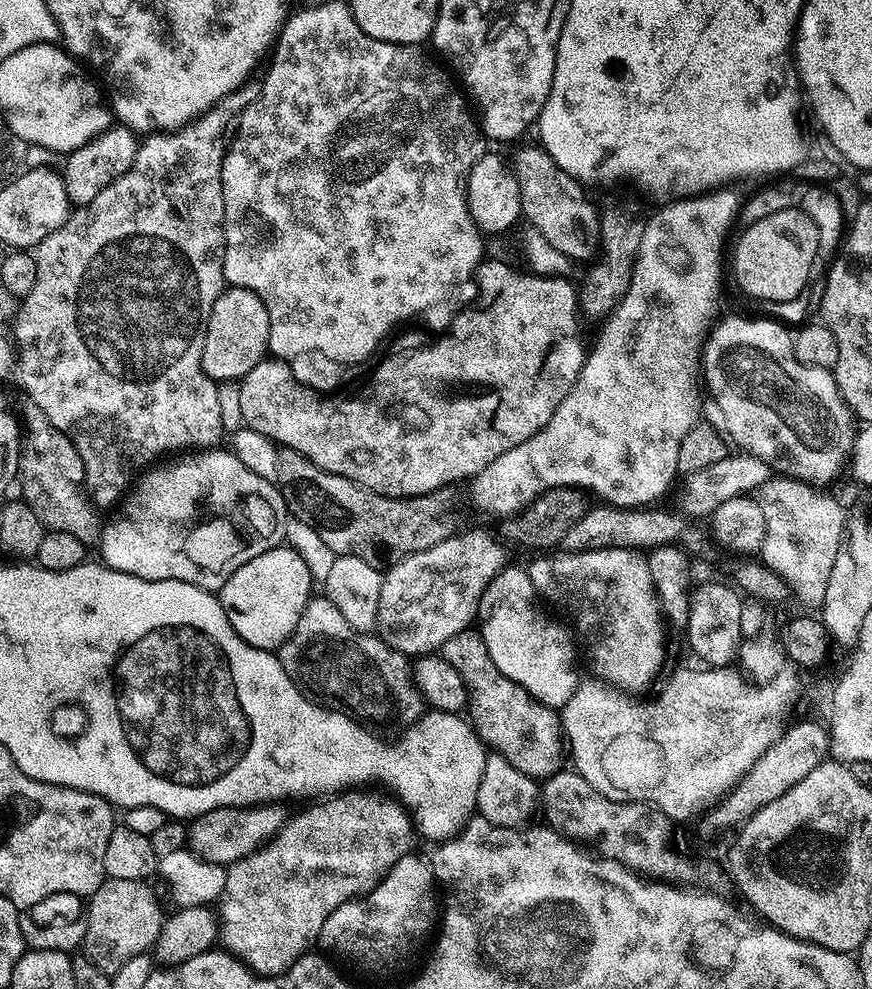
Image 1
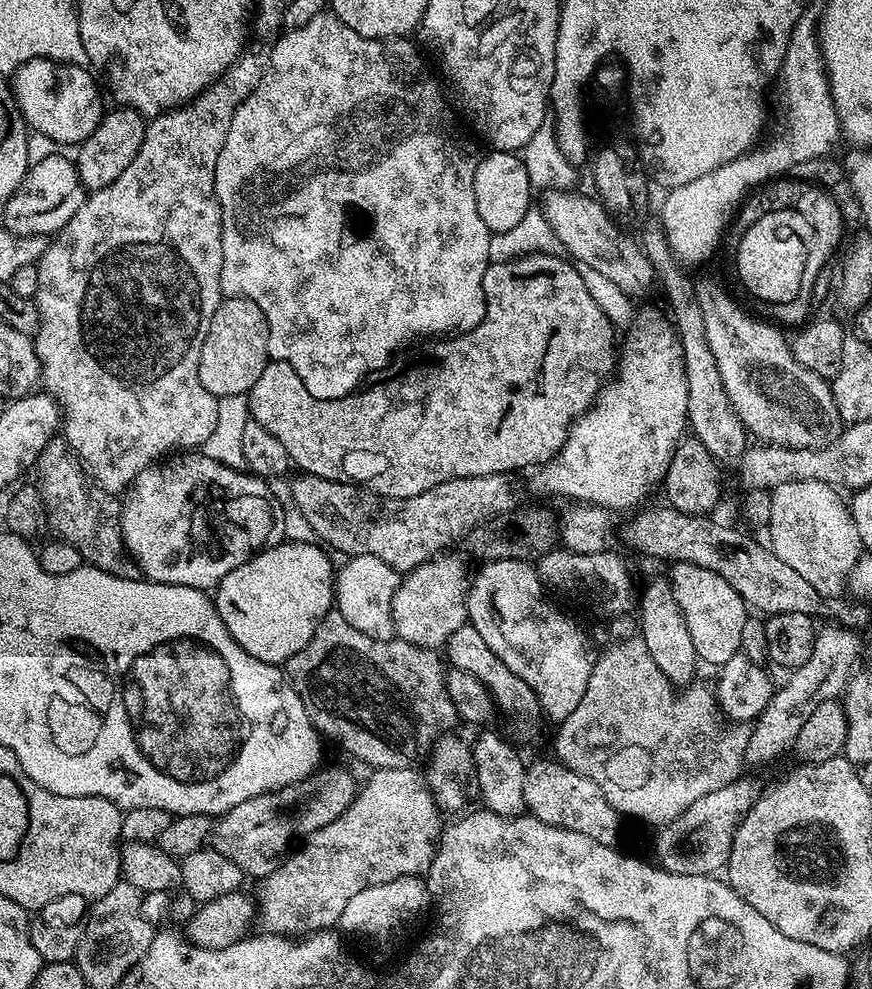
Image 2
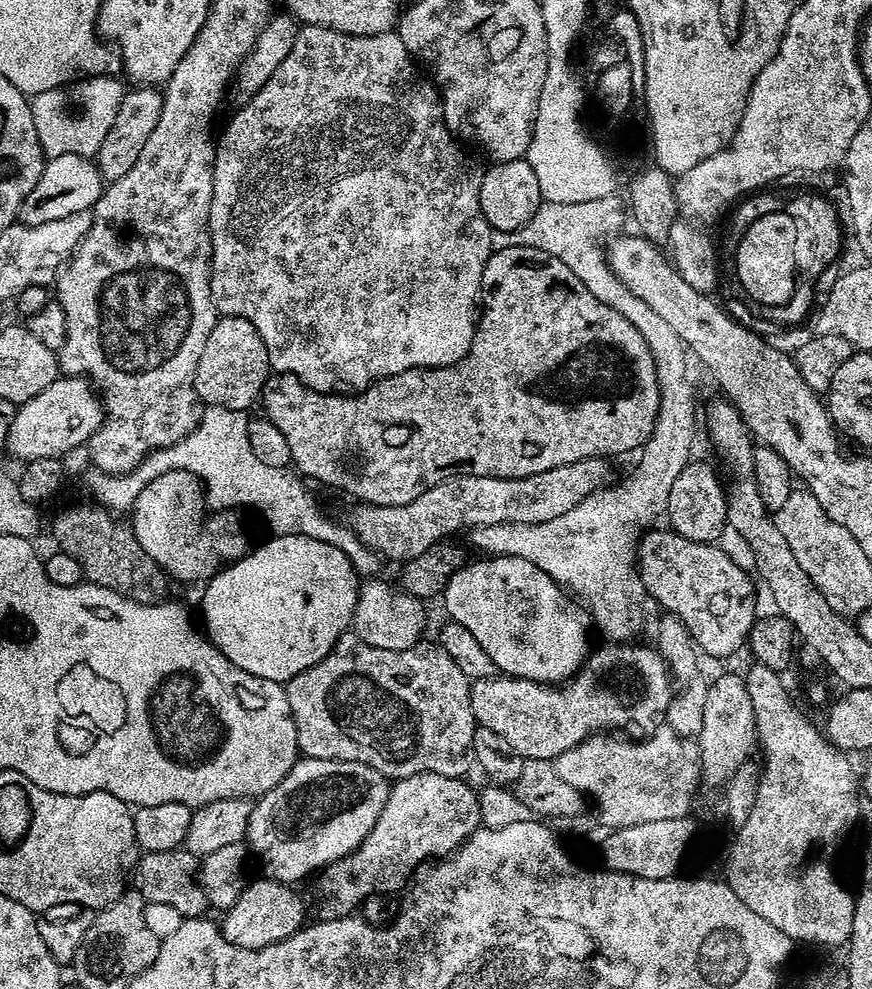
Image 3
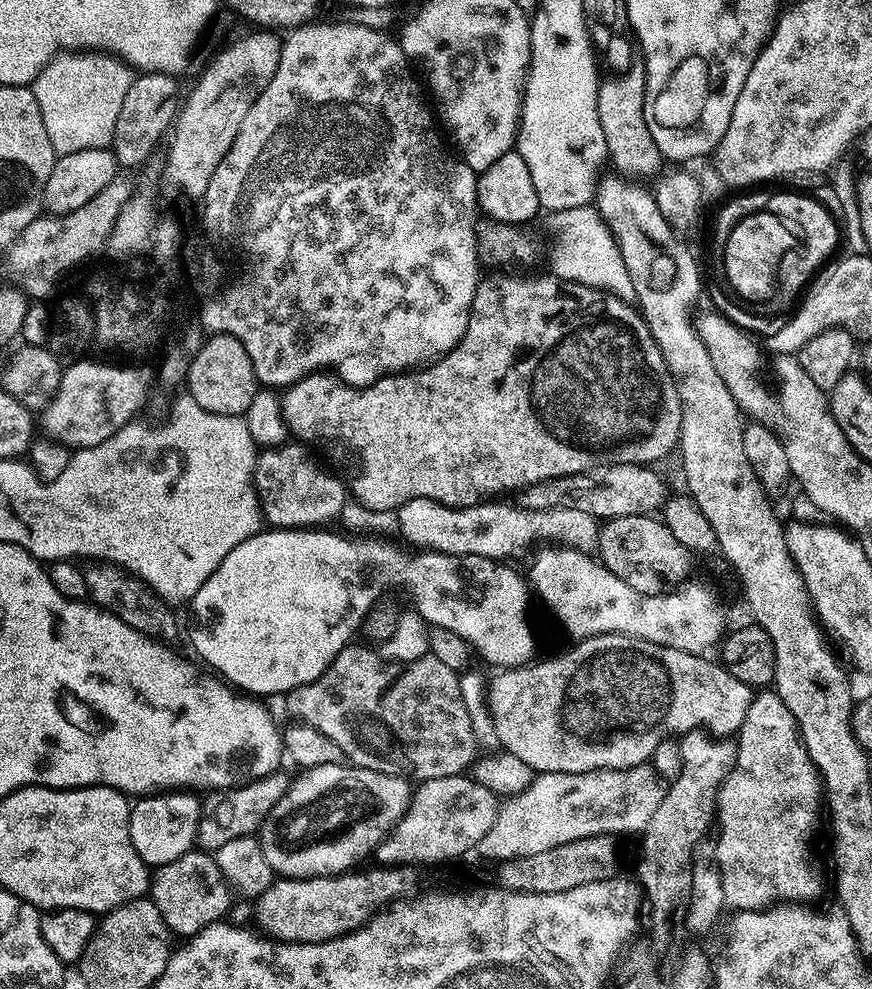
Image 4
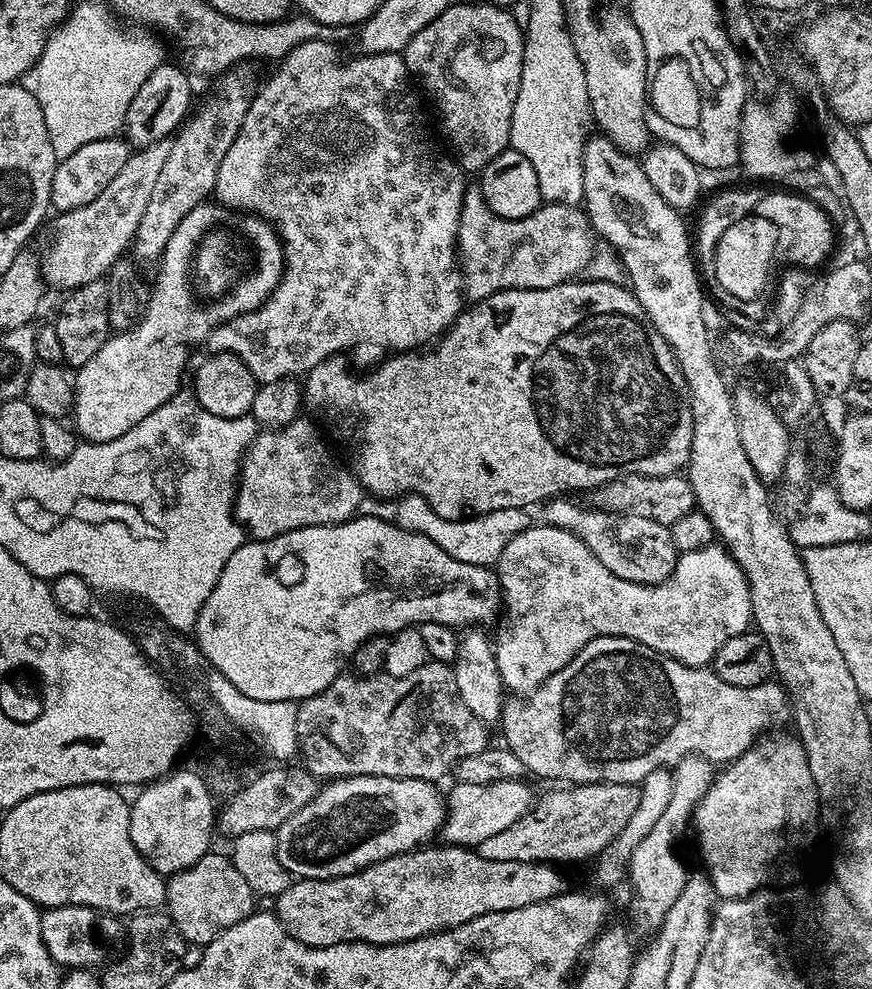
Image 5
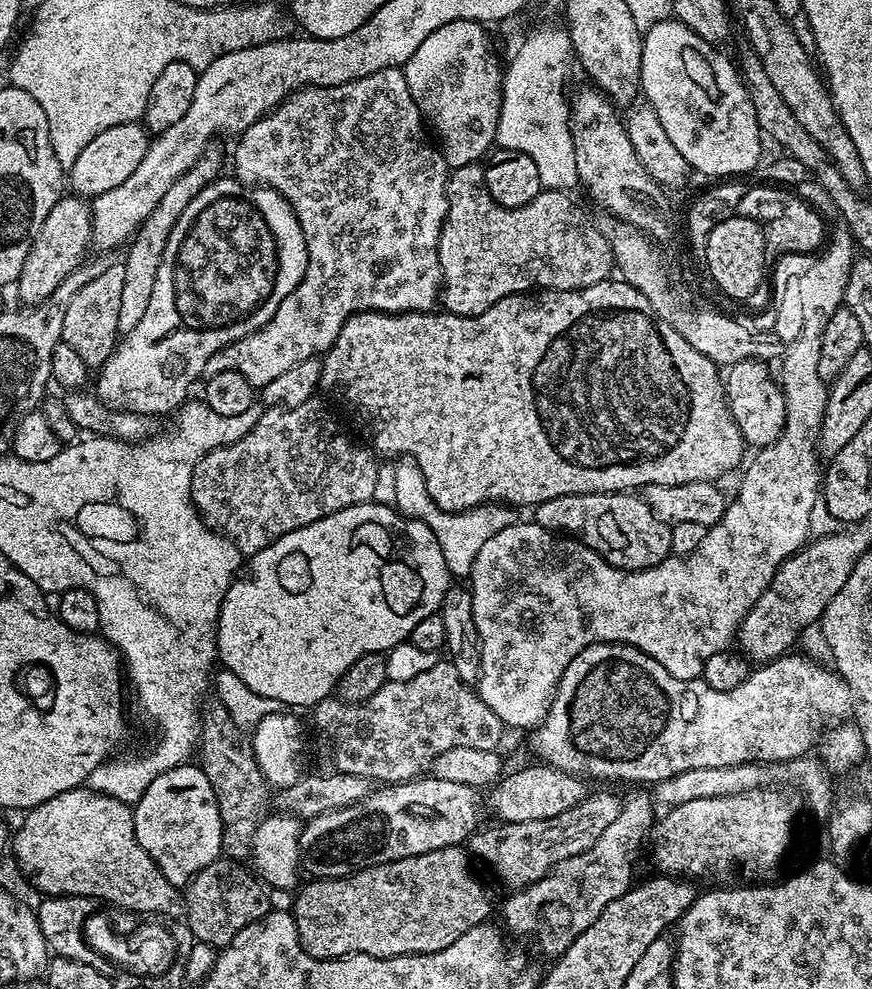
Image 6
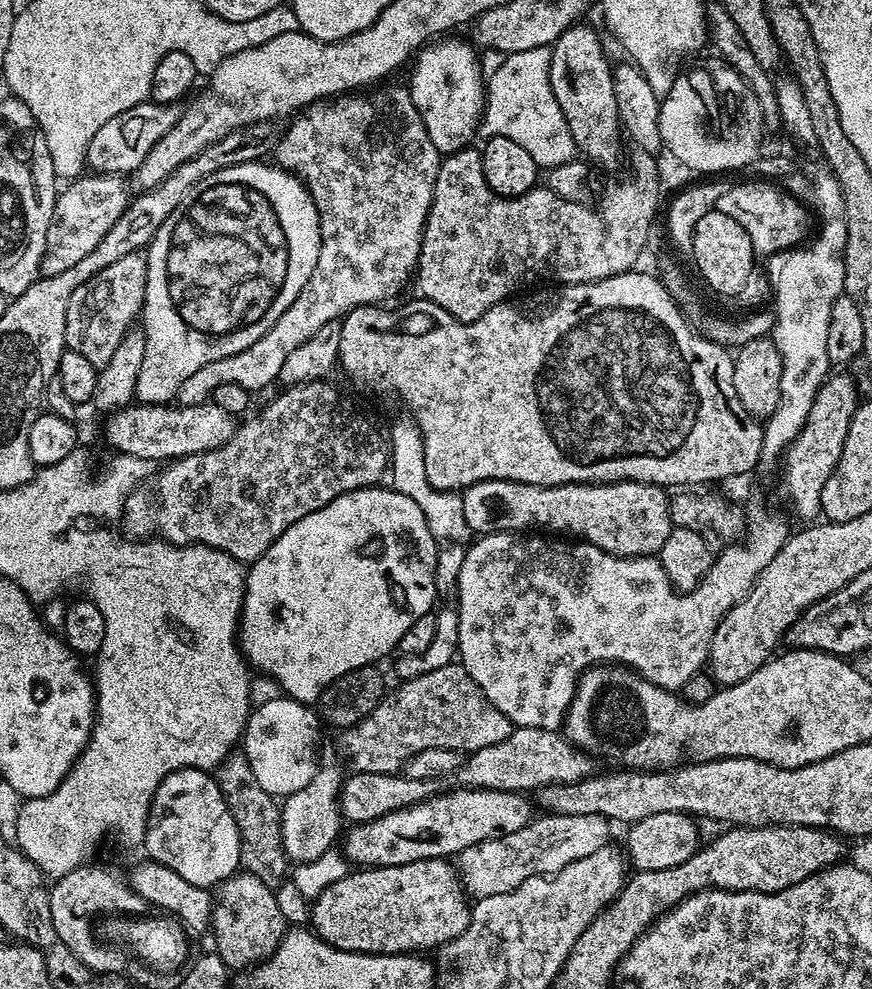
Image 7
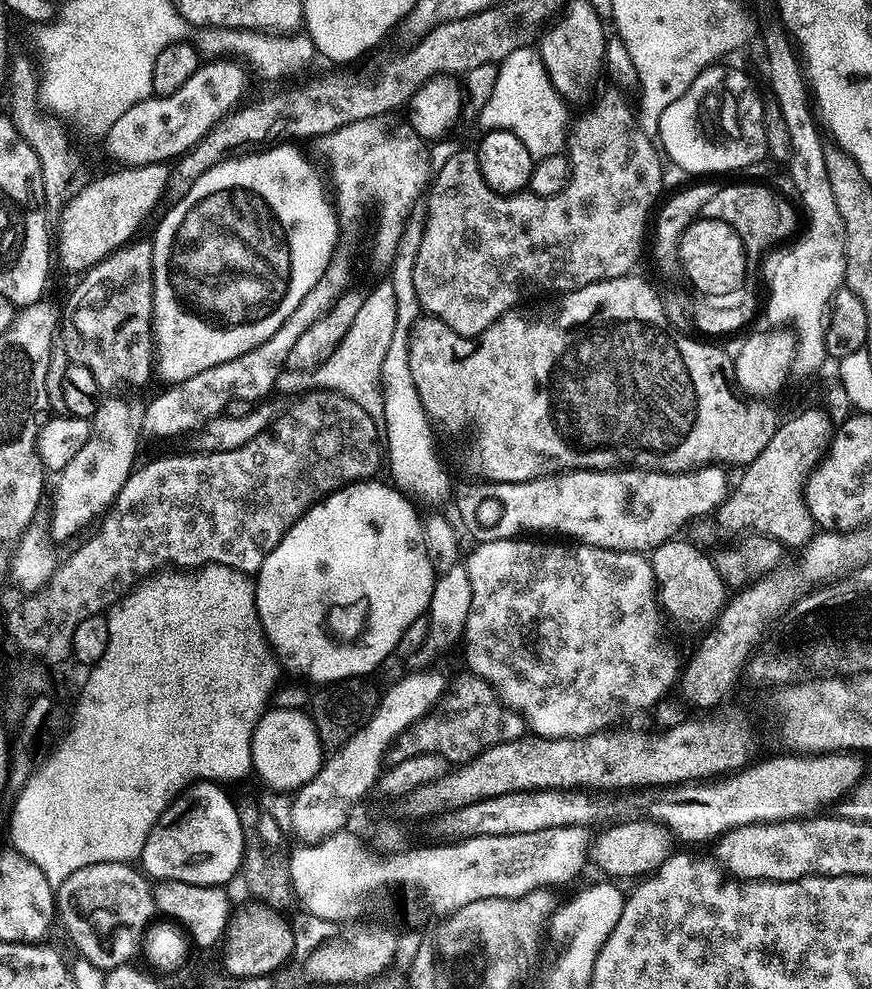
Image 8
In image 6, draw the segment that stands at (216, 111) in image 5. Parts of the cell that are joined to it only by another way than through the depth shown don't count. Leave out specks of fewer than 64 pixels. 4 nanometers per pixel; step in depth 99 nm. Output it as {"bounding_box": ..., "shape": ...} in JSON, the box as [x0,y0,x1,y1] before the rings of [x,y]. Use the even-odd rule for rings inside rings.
{"bounding_box":[118,146,221,334],"shape":[[[216,146],[205,148],[190,170],[186,170],[168,190],[162,194],[158,206],[142,222],[142,226],[127,241],[128,253],[122,257],[124,273],[122,274],[122,302],[118,305],[118,326],[120,332],[127,334],[142,322],[142,314],[146,314],[146,306],[150,306],[150,294],[154,294],[154,278],[158,278],[158,266],[162,266],[162,250],[166,250],[166,238],[170,238],[170,230],[174,230],[174,222],[182,218],[182,210],[194,202],[197,194],[204,187],[221,175],[220,152]]]}

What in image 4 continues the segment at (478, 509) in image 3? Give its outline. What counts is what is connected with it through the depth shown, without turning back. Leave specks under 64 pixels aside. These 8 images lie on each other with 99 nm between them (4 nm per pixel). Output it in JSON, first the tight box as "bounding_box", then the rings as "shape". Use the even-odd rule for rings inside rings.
{"bounding_box":[518,464,666,522],"shape":[[[601,464],[591,472],[566,474],[529,484],[519,493],[518,503],[530,510],[582,510],[582,514],[590,514],[604,522],[616,516],[647,516],[663,509],[666,503],[664,480],[656,470],[643,464]]]}

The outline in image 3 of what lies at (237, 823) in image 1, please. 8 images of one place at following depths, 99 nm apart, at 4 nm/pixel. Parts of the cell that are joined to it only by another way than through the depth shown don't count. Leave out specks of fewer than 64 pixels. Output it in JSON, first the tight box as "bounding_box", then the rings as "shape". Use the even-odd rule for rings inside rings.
{"bounding_box":[246,758,390,885],"shape":[[[300,758],[296,765],[274,786],[253,803],[248,822],[246,848],[256,855],[260,868],[269,880],[280,884],[295,885],[308,875],[321,870],[353,852],[374,828],[382,806],[386,804],[390,781],[378,770],[353,760],[323,760],[322,758]]]}

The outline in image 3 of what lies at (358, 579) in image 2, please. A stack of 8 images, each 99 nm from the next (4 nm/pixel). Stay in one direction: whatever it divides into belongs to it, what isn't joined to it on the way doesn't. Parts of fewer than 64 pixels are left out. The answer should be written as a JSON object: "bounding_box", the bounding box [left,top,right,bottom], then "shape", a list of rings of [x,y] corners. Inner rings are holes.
{"bounding_box":[350,579,426,650],"shape":[[[365,579],[361,583],[350,632],[378,650],[410,650],[410,646],[421,643],[426,604],[417,596],[393,588],[384,580]]]}

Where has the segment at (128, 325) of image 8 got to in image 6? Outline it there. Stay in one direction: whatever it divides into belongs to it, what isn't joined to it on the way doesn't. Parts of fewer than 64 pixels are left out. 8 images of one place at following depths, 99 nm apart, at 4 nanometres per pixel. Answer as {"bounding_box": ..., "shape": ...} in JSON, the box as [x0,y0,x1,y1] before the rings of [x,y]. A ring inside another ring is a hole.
{"bounding_box":[60,262,124,370],"shape":[[[113,262],[104,273],[82,286],[66,306],[66,318],[62,318],[60,339],[66,346],[71,346],[86,362],[89,370],[98,370],[112,356],[118,343],[118,305],[122,302],[122,274],[124,265]]]}

